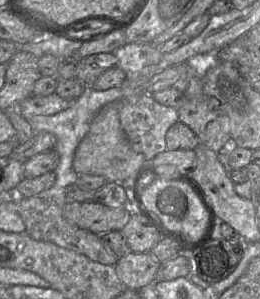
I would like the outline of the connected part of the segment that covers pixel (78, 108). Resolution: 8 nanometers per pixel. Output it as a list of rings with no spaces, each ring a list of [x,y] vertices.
[[[85,85],[82,94],[72,101],[71,105],[54,115],[36,115],[25,118],[38,132],[48,132],[56,137],[54,150],[58,154],[59,161],[55,168],[55,186],[66,188],[77,181],[78,173],[73,168],[73,158],[76,149],[87,134],[91,122],[96,114],[107,104],[119,102],[123,98],[123,90],[120,87],[112,87],[106,90],[96,90],[91,85]]]

